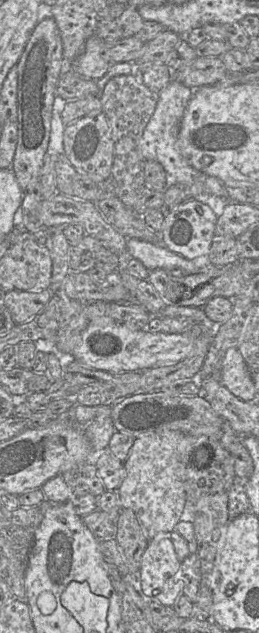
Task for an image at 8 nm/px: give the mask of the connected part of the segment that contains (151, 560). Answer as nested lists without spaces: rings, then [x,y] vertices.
[[[159,533],[143,553],[138,581],[143,592],[154,602],[173,607],[182,594],[181,561],[170,533]]]

